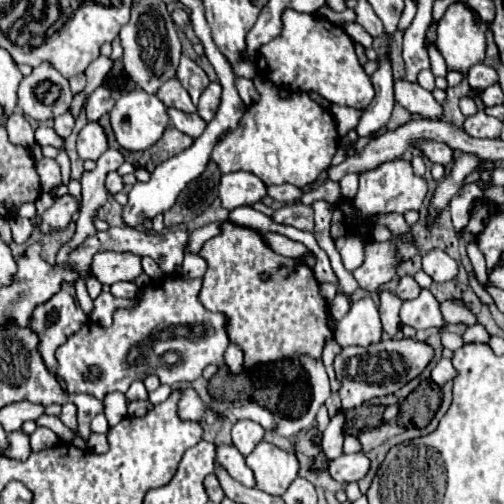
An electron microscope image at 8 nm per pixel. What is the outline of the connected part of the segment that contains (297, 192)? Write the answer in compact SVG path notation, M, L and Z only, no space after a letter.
M270 185L268 195L280 203L296 203L302 199L304 191L300 187L294 187L294 185Z

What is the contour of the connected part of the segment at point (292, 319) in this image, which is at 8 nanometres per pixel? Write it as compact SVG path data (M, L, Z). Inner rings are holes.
M222 221L220 227L220 235L208 239L198 253L208 263L198 299L208 311L222 311L226 315L228 337L234 345L238 345L244 351L244 371L260 363L298 359L302 355L320 359L326 341L334 337L334 331L330 323L328 301L322 297L320 285L314 279L312 269L302 263L296 263L290 257L274 253L270 245L264 241L264 237L250 227L234 225L230 221Z

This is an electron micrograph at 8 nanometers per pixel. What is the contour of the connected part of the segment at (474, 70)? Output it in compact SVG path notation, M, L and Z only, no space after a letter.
M476 63L474 67L468 69L466 79L472 89L484 89L484 87L490 87L492 83L496 83L498 75L496 75L496 69L492 69L484 63Z

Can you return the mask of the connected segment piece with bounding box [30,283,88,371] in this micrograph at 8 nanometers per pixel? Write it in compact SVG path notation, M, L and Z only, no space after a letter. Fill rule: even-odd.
M62 283L60 291L46 303L38 305L32 313L32 327L40 337L38 351L50 371L56 369L54 351L66 341L68 335L78 331L88 321L84 311L76 305L74 283Z

